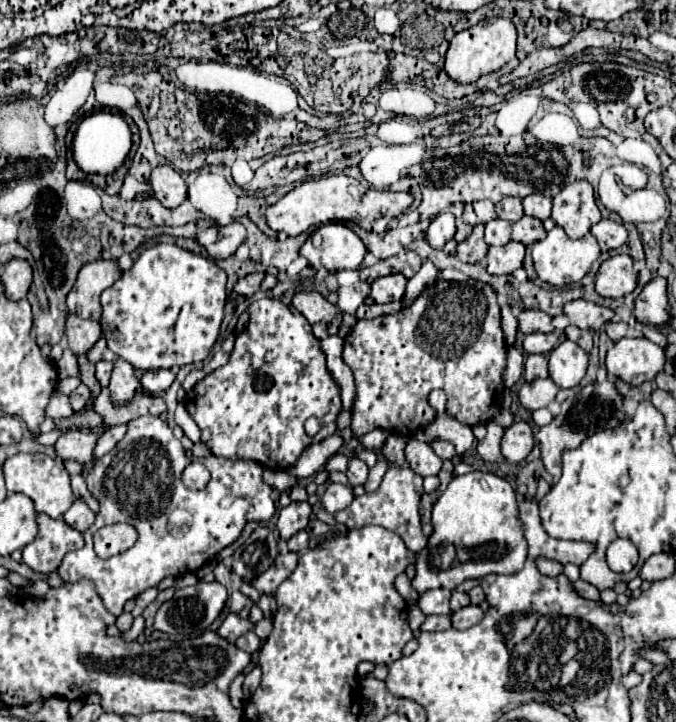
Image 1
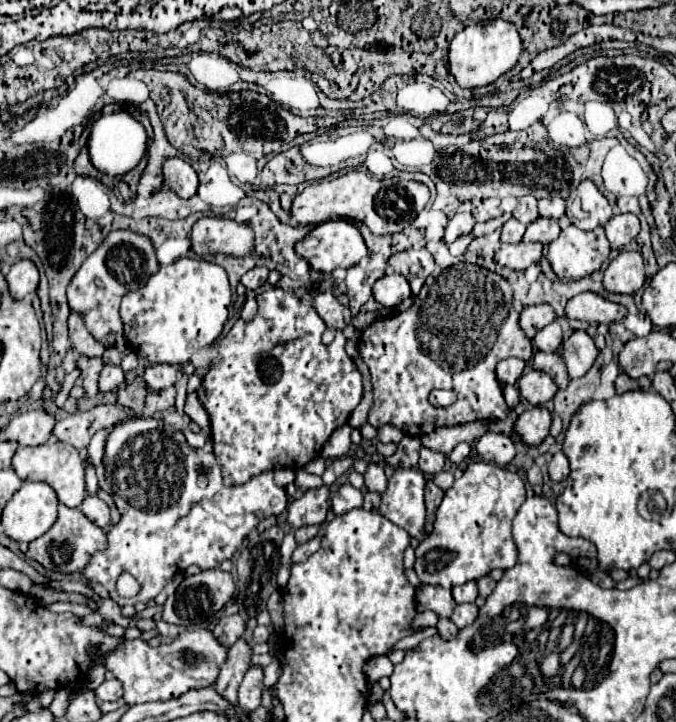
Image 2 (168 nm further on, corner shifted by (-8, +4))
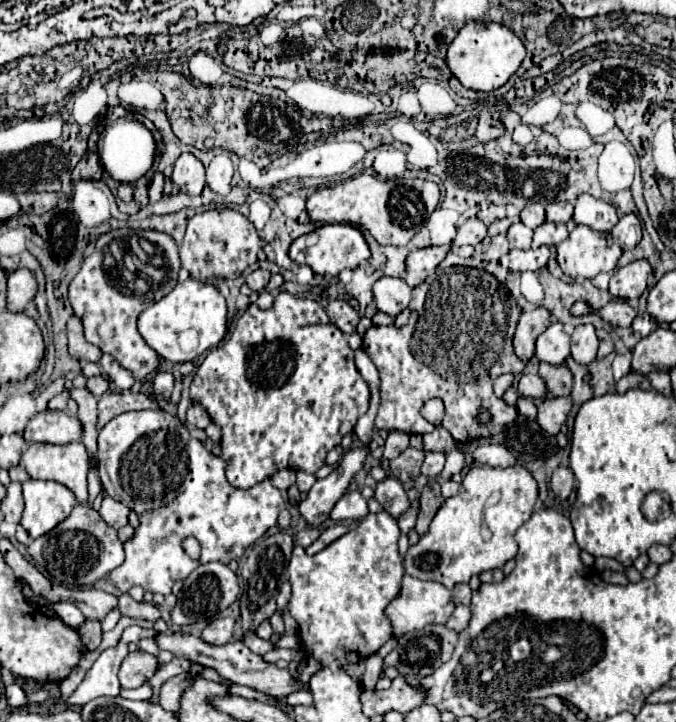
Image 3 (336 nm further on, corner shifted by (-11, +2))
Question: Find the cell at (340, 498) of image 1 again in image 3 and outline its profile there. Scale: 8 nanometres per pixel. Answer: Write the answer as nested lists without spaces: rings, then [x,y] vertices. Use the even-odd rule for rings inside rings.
[[[353,490],[353,492],[347,492],[337,504],[335,508],[331,510],[331,518],[335,522],[339,520],[361,520],[369,514],[369,508],[367,508],[367,500],[361,496],[359,490]]]

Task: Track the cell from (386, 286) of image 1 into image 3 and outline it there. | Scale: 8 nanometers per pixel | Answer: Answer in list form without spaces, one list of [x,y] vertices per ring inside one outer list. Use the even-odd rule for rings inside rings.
[[[383,276],[383,280],[377,280],[373,284],[373,296],[379,312],[397,316],[411,302],[411,288],[401,278]]]

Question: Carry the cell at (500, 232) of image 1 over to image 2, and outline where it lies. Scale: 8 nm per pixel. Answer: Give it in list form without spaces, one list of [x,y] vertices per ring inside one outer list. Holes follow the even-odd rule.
[[[510,218],[504,226],[502,226],[502,242],[510,242],[516,244],[522,240],[526,226],[522,222],[518,222],[516,218]]]

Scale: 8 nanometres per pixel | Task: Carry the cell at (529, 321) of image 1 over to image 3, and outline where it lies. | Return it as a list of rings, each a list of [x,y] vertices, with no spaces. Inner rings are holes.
[[[535,308],[531,312],[523,312],[513,336],[513,348],[517,358],[531,360],[535,354],[535,340],[537,336],[549,326],[549,310]]]

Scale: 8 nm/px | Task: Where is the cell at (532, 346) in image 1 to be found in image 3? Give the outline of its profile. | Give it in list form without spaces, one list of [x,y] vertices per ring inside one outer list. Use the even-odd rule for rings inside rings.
[[[551,324],[539,338],[535,346],[535,356],[539,362],[547,362],[553,366],[563,366],[569,354],[569,336],[563,332],[563,324]]]

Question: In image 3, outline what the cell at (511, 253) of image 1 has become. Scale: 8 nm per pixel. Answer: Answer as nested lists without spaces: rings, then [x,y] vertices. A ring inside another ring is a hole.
[[[539,246],[531,250],[511,250],[509,252],[509,270],[511,272],[525,272],[525,270],[541,270],[547,266],[549,248]]]

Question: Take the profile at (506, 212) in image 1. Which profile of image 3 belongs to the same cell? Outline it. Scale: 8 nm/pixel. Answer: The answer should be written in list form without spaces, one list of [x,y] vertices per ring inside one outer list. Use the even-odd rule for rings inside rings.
[[[531,202],[531,204],[527,204],[525,208],[523,208],[523,212],[521,212],[521,222],[525,224],[525,226],[529,226],[529,228],[537,228],[537,226],[541,226],[543,222],[545,222],[545,208],[543,208],[543,204],[535,204],[535,202]]]

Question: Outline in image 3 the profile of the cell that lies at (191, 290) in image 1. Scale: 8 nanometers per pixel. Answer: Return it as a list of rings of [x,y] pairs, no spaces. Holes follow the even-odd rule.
[[[195,278],[179,282],[157,304],[141,312],[137,322],[139,334],[155,348],[155,352],[169,362],[189,362],[203,352],[215,348],[227,332],[227,304],[213,284],[203,284]]]

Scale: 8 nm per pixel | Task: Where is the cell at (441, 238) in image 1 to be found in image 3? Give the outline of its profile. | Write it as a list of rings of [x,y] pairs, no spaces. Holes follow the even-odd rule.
[[[469,218],[459,230],[457,230],[457,238],[453,240],[455,246],[463,246],[463,244],[479,244],[483,238],[487,236],[487,226],[477,220],[477,218]]]

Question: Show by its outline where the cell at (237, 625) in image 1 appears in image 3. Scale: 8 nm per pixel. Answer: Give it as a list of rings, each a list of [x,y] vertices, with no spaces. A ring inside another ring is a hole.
[[[217,618],[203,628],[201,640],[205,640],[207,644],[227,644],[233,638],[233,628],[235,628],[233,618]]]

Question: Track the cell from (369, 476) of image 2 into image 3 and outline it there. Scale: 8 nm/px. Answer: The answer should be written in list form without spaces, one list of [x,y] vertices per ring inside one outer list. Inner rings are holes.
[[[389,476],[387,480],[383,480],[383,482],[379,482],[377,484],[377,488],[375,488],[375,498],[379,500],[379,504],[383,506],[383,510],[387,512],[387,514],[391,514],[395,520],[409,508],[409,496],[407,496],[407,492],[405,492],[405,488],[403,488],[403,484],[397,480],[397,478],[393,478],[393,476]]]

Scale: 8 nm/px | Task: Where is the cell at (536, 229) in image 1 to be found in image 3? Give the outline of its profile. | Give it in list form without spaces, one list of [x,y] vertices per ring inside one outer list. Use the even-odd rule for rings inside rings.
[[[545,222],[535,230],[533,236],[533,248],[539,246],[557,246],[559,242],[563,242],[569,236],[565,224],[555,224],[555,222]]]

